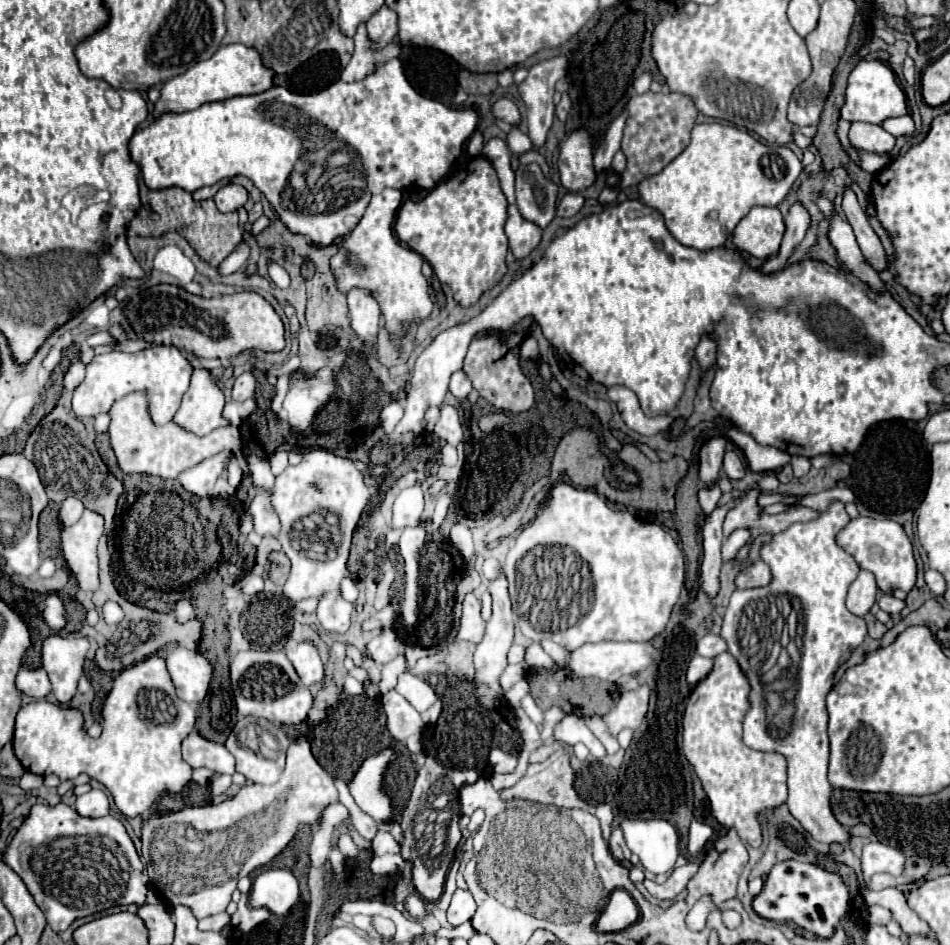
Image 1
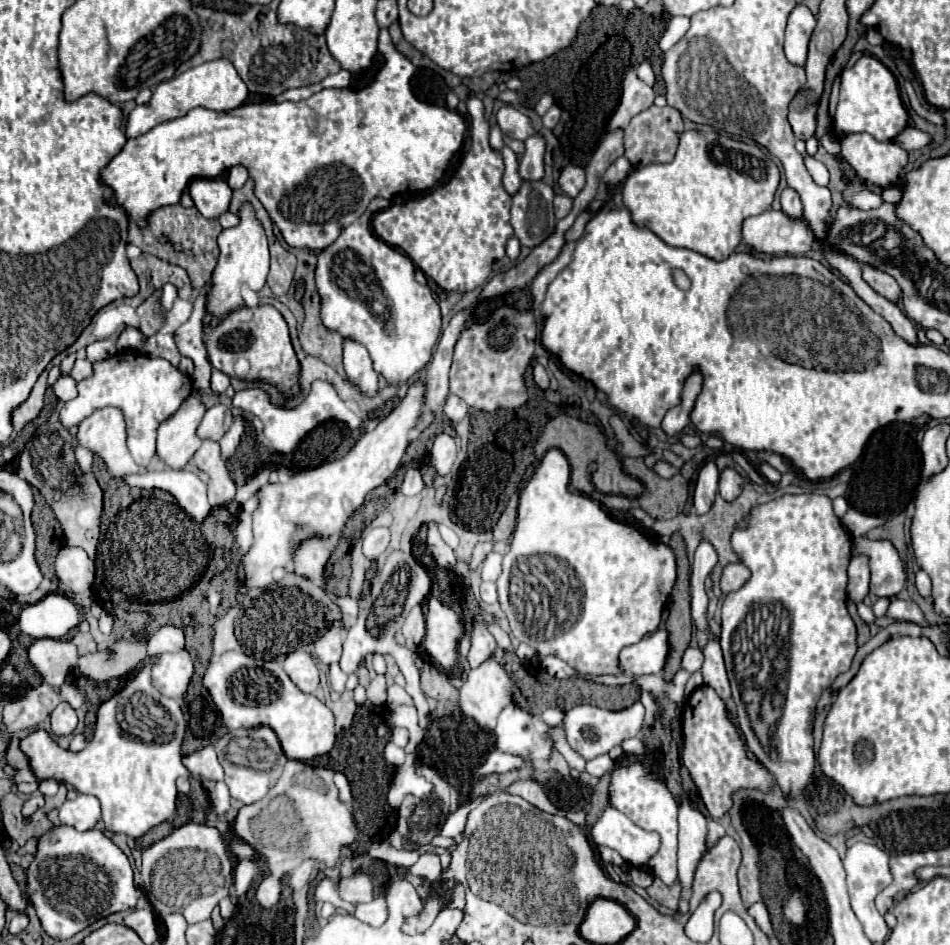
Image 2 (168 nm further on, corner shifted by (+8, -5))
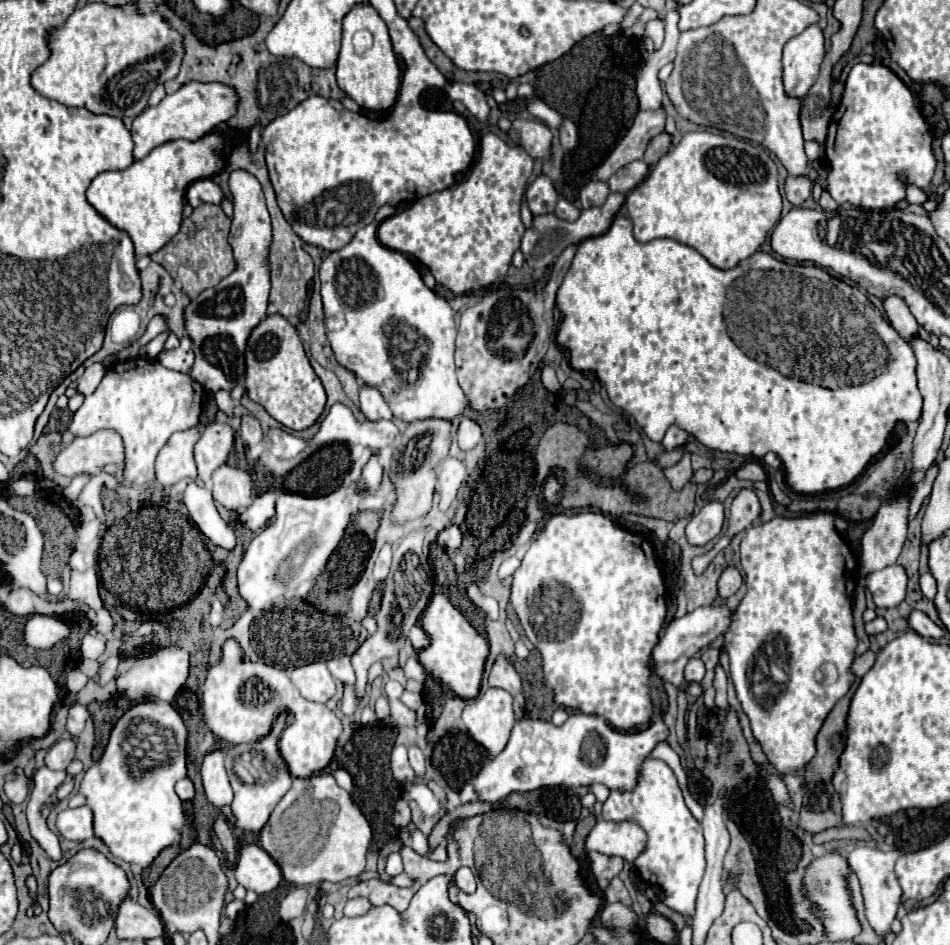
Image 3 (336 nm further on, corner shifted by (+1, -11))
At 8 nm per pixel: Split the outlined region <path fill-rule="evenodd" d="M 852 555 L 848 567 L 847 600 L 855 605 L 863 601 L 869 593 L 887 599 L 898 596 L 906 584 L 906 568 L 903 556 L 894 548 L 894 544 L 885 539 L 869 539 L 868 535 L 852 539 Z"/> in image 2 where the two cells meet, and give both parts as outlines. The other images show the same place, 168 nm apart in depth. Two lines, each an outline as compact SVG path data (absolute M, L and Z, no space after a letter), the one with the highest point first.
M868 535L852 539L852 555L864 555L869 559L871 594L887 599L898 596L906 584L906 568L903 556L894 548L894 544L885 539L869 539Z
M864 555L851 557L848 567L848 585L846 589L847 600L855 605L868 596L870 585L869 559Z

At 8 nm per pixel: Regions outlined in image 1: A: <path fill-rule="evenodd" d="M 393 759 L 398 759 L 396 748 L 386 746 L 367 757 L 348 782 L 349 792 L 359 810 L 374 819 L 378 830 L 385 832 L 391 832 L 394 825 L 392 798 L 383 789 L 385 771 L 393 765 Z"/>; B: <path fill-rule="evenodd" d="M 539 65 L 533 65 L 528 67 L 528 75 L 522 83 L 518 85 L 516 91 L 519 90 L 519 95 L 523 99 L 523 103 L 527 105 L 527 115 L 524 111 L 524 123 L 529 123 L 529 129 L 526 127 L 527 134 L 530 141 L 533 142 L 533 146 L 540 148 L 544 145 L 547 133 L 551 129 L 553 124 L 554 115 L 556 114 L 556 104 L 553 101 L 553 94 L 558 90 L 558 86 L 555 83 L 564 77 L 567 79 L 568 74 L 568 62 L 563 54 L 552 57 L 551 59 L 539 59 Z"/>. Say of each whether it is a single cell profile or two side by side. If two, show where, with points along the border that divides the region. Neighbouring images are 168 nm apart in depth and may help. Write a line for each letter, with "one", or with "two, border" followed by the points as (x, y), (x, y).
A: one
B: one

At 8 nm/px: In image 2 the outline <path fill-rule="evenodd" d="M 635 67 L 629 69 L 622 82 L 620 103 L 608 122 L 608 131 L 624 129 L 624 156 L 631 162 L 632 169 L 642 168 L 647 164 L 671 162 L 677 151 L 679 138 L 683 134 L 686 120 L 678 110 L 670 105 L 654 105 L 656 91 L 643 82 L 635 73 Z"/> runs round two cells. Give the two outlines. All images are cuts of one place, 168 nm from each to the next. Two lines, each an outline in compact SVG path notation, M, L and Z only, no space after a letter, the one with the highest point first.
M633 67L624 76L620 103L608 122L608 131L625 129L637 114L654 106L656 91L638 78L635 72Z
M670 105L665 107L650 106L632 118L624 129L624 156L631 162L632 169L642 168L647 164L671 162L677 151L679 138L683 134L686 120L678 110Z

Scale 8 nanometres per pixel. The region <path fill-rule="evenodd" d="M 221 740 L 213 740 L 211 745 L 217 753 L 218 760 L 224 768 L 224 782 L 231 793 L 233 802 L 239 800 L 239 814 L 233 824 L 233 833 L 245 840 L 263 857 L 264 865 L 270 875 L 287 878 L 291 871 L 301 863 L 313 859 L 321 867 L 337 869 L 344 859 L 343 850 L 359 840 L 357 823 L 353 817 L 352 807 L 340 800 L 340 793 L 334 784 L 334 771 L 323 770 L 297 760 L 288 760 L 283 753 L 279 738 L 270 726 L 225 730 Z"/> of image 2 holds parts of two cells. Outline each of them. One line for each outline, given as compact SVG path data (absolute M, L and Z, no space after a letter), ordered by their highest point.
M270 726L225 730L221 740L213 740L211 745L217 753L218 760L224 768L224 782L231 793L233 802L239 805L251 805L266 796L269 789L281 777L288 758L283 753L279 738Z
M288 760L281 777L262 800L239 806L231 836L245 840L258 851L270 875L285 879L309 859L318 861L323 868L337 869L344 859L343 850L359 840L359 833L352 807L340 800L333 774L311 763Z

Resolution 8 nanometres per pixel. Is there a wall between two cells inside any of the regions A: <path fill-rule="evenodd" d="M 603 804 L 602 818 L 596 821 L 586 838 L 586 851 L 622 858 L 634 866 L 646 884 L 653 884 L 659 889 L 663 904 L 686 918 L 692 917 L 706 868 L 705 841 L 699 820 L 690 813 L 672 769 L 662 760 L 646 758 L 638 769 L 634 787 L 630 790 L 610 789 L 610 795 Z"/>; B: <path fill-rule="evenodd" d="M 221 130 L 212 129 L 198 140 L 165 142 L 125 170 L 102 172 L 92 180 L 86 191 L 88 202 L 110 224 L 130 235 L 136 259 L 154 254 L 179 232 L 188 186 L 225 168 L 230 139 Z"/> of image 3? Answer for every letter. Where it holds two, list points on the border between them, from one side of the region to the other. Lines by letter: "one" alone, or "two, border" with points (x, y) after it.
A: two, border (602, 818), (614, 821), (633, 819), (644, 830), (646, 845), (634, 860), (634, 865)
B: one

